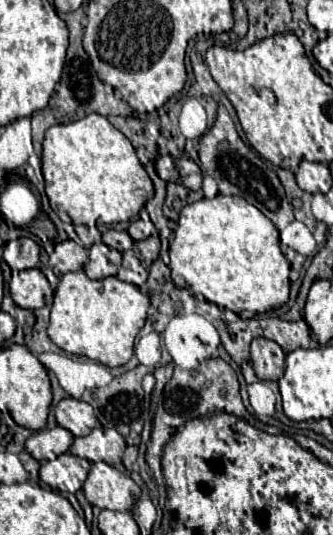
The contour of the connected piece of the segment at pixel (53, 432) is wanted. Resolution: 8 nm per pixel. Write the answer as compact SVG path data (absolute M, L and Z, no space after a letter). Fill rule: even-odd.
M55 426L51 430L39 430L31 434L25 442L25 448L35 460L41 462L69 452L71 444L73 444L73 434L61 426Z

